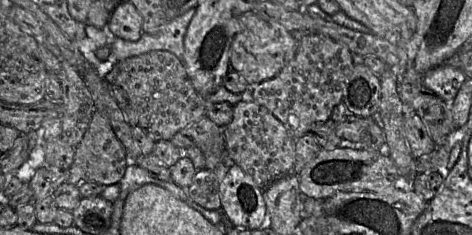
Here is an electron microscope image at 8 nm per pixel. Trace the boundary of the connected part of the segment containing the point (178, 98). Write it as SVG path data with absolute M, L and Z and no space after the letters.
M151 51L119 61L105 76L111 85L122 87L136 110L139 126L155 142L171 140L180 130L199 121L206 113L206 100L192 85L184 63L169 51Z

